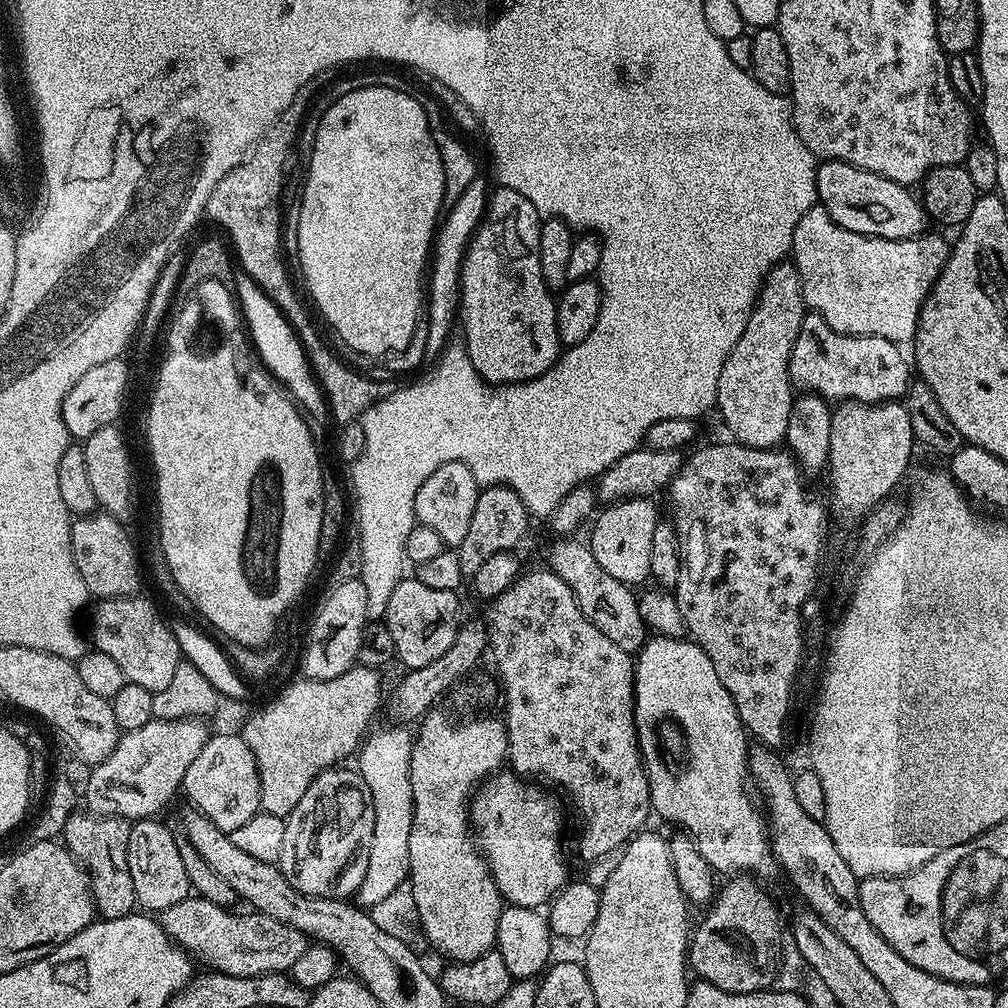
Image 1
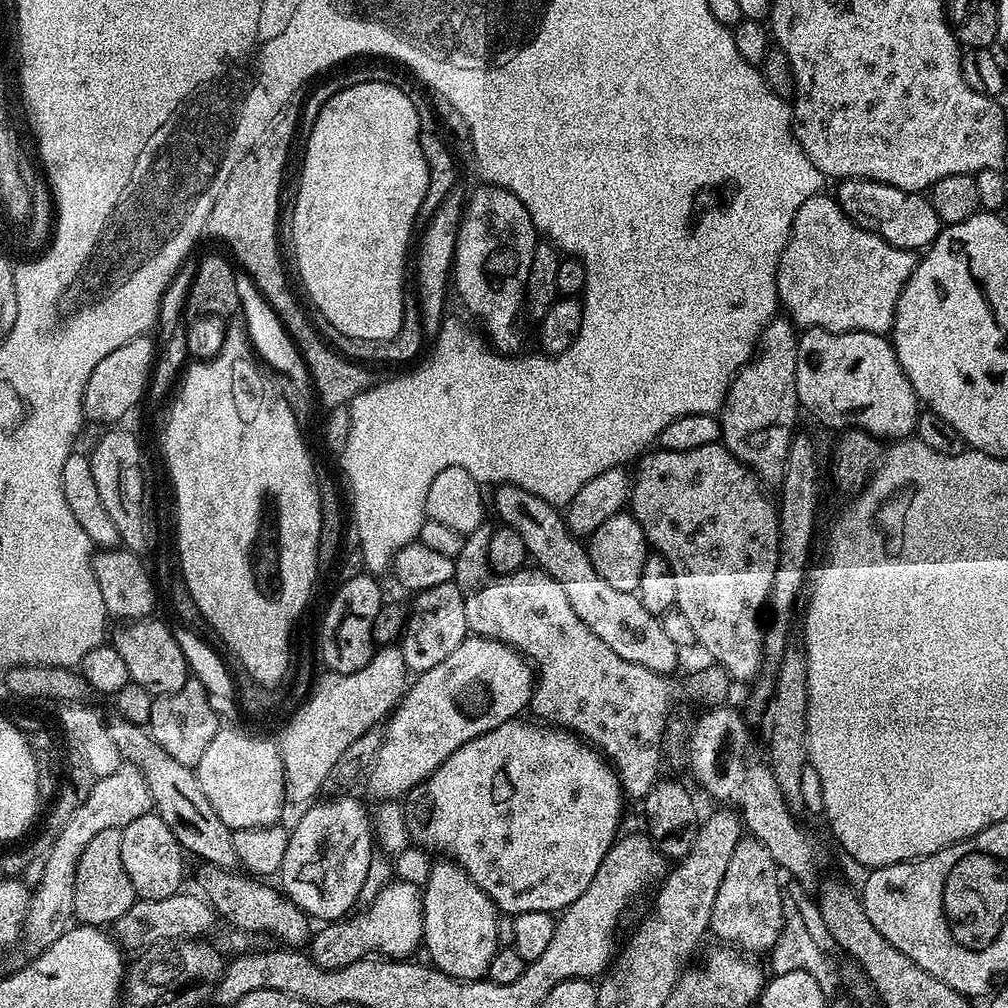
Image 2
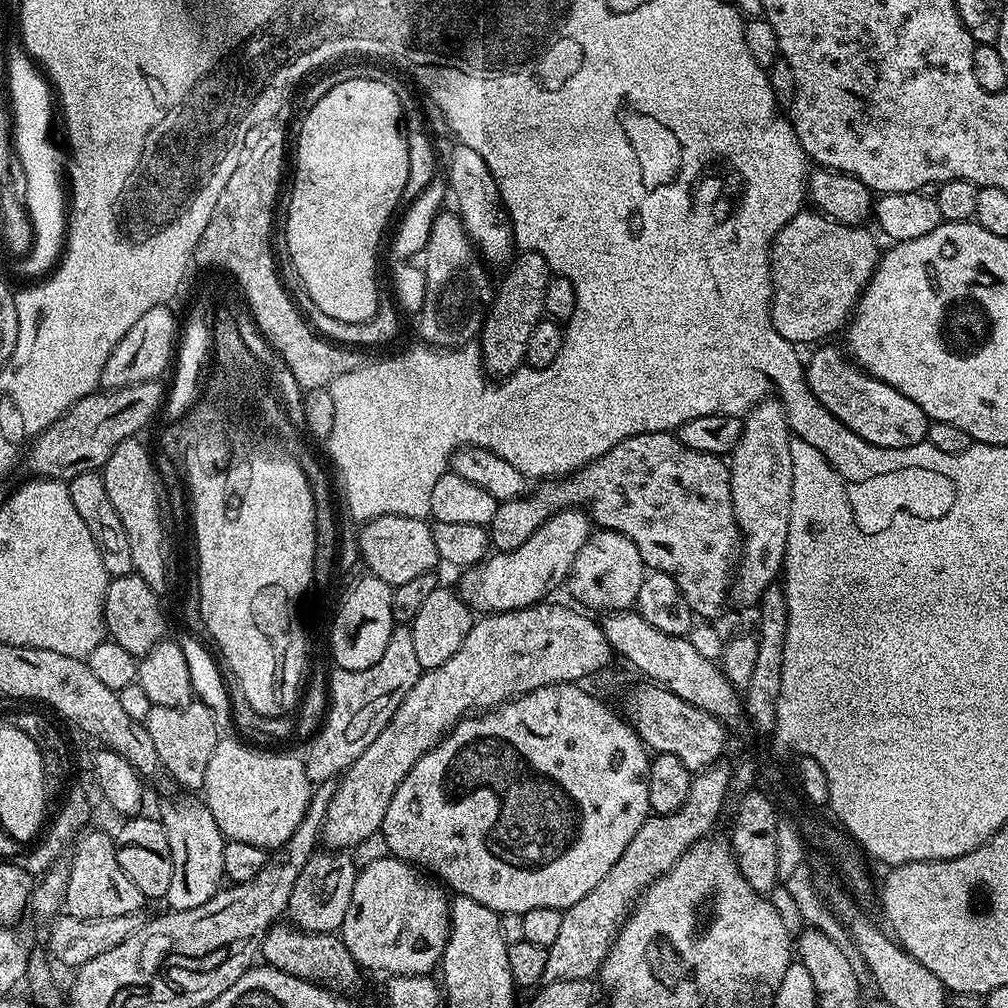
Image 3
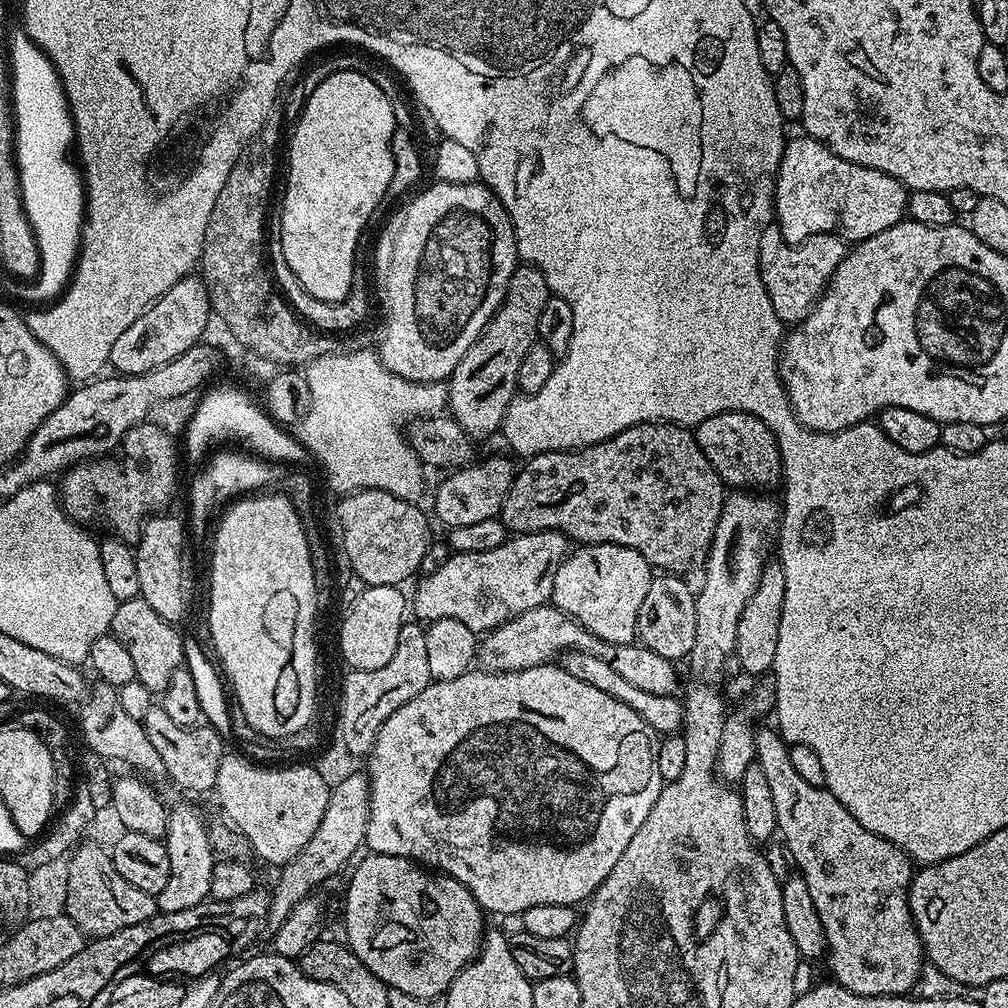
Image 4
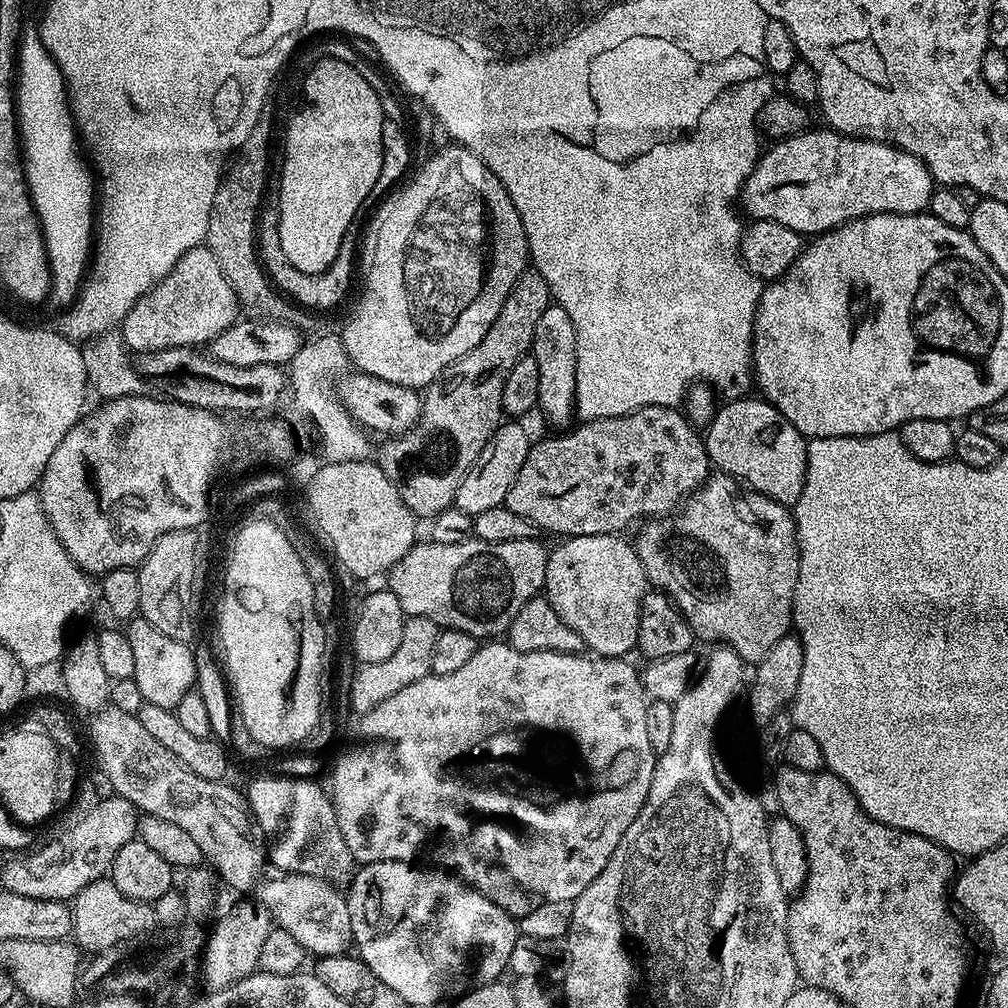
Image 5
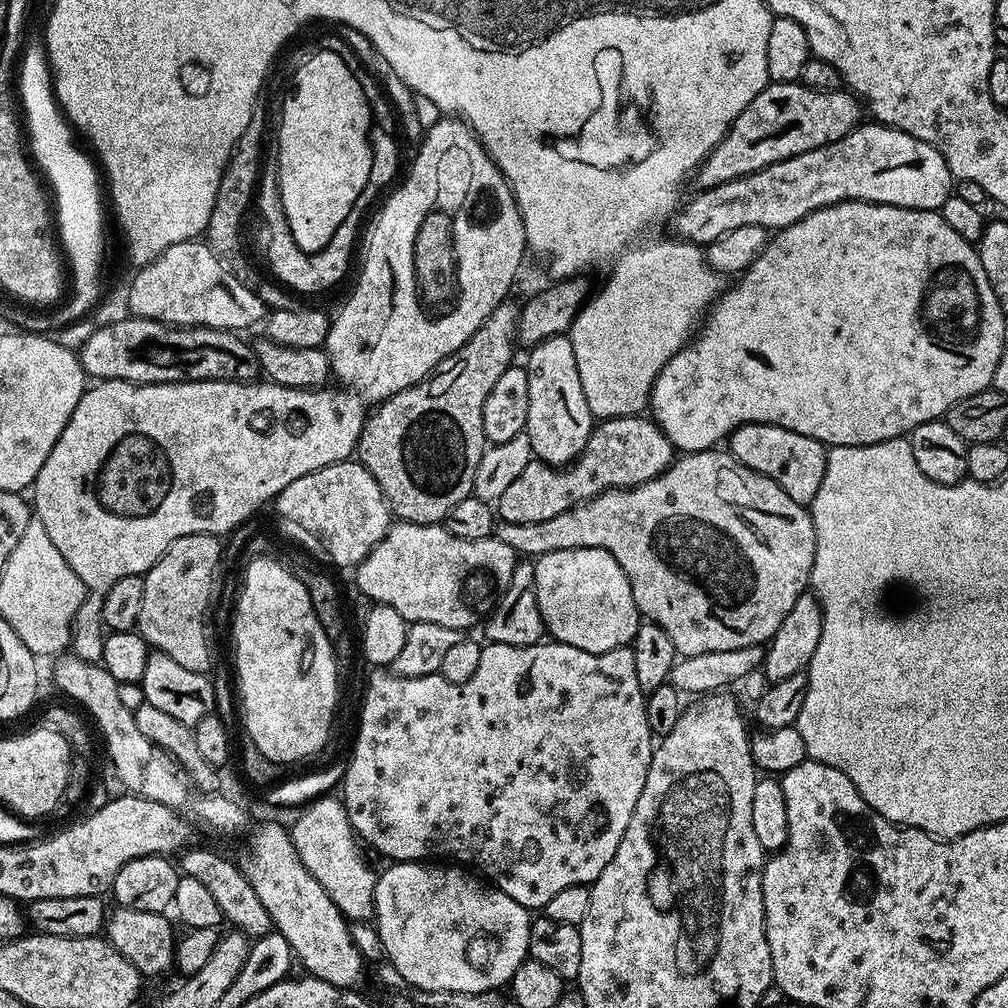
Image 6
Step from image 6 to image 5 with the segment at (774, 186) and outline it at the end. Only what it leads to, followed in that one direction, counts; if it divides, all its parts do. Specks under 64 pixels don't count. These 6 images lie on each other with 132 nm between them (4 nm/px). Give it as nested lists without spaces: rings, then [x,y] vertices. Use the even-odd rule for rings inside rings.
[[[805,130],[797,136],[788,136],[785,140],[775,141],[771,145],[772,149],[765,151],[756,163],[756,169],[750,174],[750,178],[744,183],[744,189],[740,192],[738,201],[739,207],[744,208],[752,215],[753,221],[769,220],[776,222],[778,226],[784,226],[795,232],[799,232],[801,237],[815,238],[822,232],[829,232],[832,228],[840,228],[844,224],[851,223],[852,220],[860,220],[863,216],[873,216],[874,214],[898,214],[899,216],[914,216],[923,213],[929,202],[932,200],[934,191],[934,181],[928,168],[918,158],[912,154],[906,154],[900,148],[893,147],[892,144],[882,144],[873,140],[855,140],[852,136],[843,136],[840,132],[823,130],[824,132],[812,132]]]

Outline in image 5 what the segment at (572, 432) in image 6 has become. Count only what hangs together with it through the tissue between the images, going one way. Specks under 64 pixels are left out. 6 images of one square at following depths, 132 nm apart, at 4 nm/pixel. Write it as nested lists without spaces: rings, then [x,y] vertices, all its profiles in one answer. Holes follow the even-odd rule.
[[[555,302],[549,303],[542,318],[538,318],[538,326],[534,326],[530,355],[538,362],[538,412],[544,415],[546,423],[556,427],[553,429],[567,429],[576,416],[576,331],[574,322],[570,322],[570,314]]]

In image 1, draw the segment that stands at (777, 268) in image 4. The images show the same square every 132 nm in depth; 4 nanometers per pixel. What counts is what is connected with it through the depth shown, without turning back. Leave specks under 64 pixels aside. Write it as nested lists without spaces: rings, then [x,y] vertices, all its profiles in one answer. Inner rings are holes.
[[[810,206],[806,214],[802,214],[802,222],[794,226],[790,253],[791,263],[798,270],[805,305],[818,313],[826,326],[838,334],[886,338],[899,345],[903,345],[904,340],[911,341],[920,320],[920,307],[940,277],[950,251],[949,241],[928,235],[913,236],[910,240],[891,240],[858,234],[835,224],[823,206]]]

